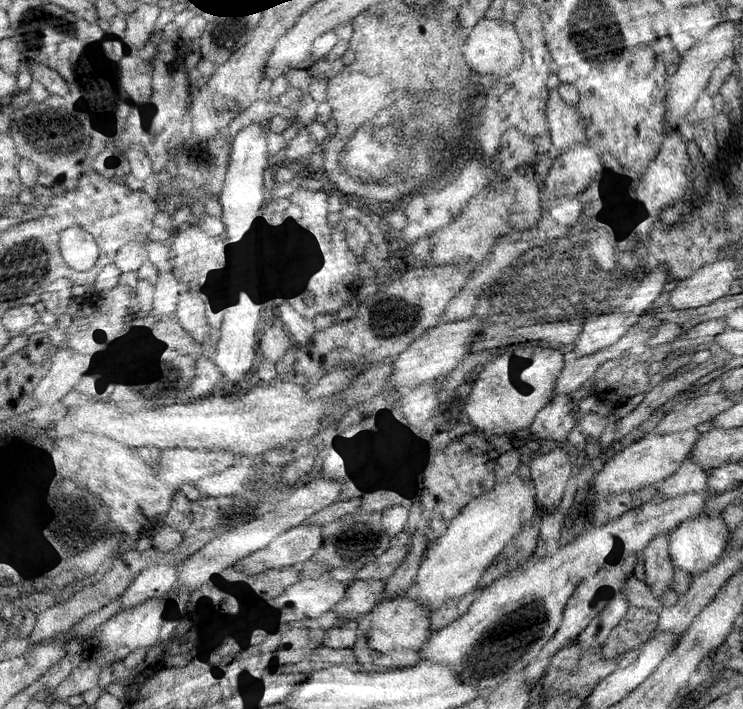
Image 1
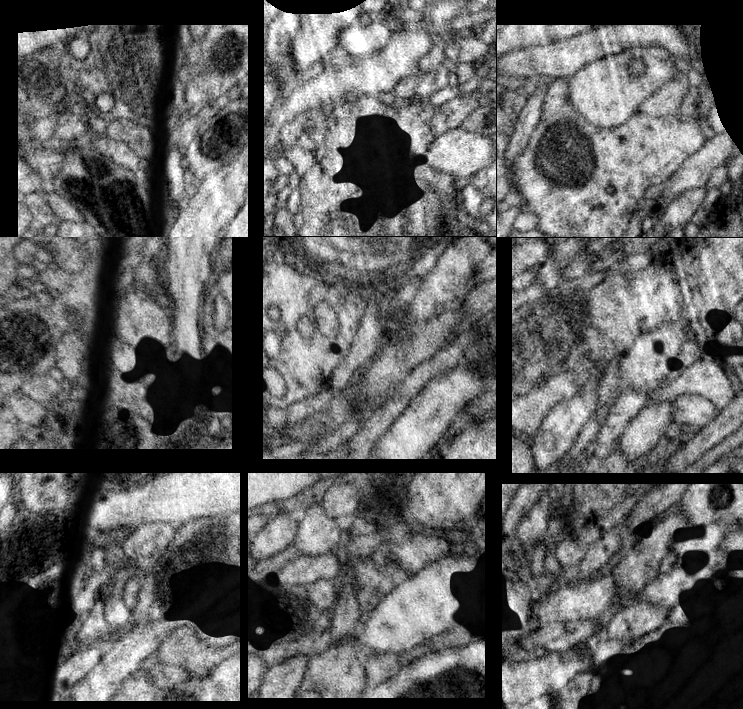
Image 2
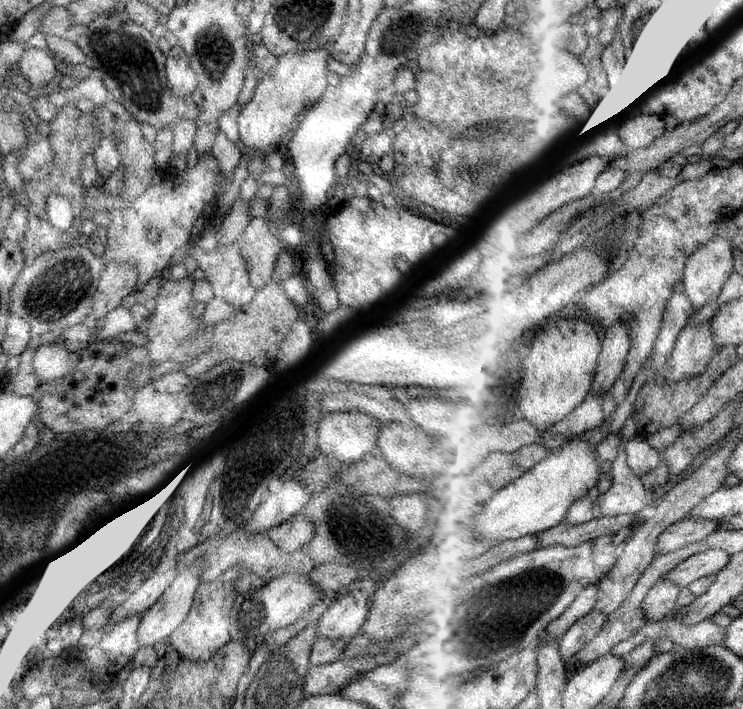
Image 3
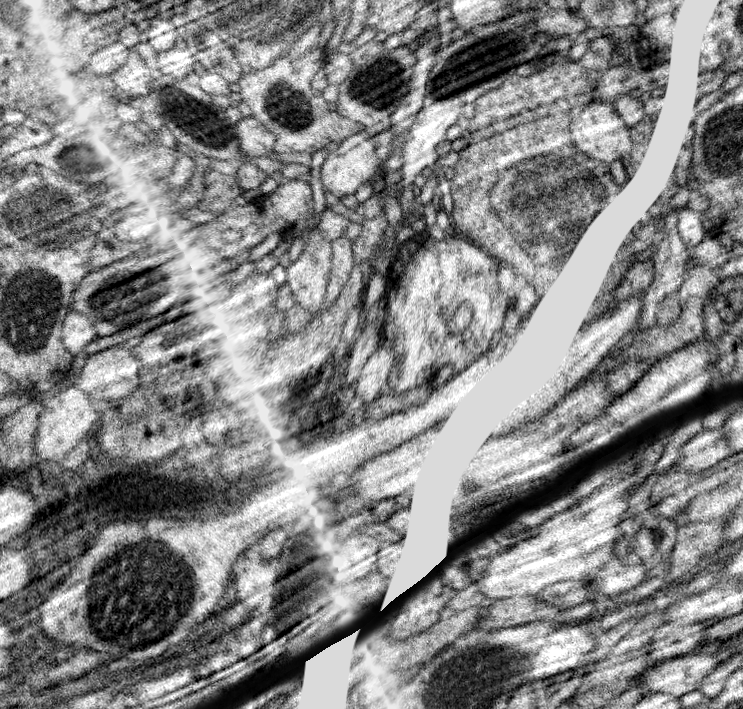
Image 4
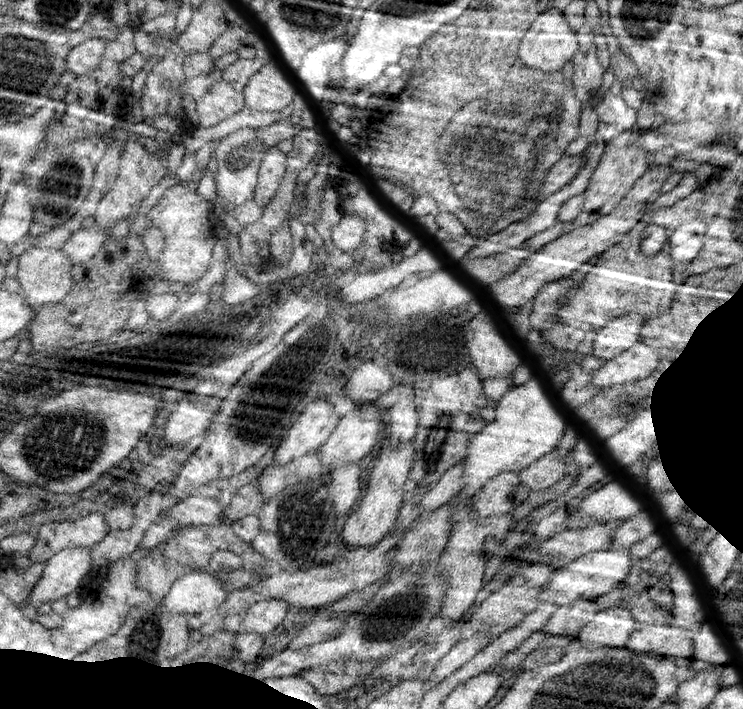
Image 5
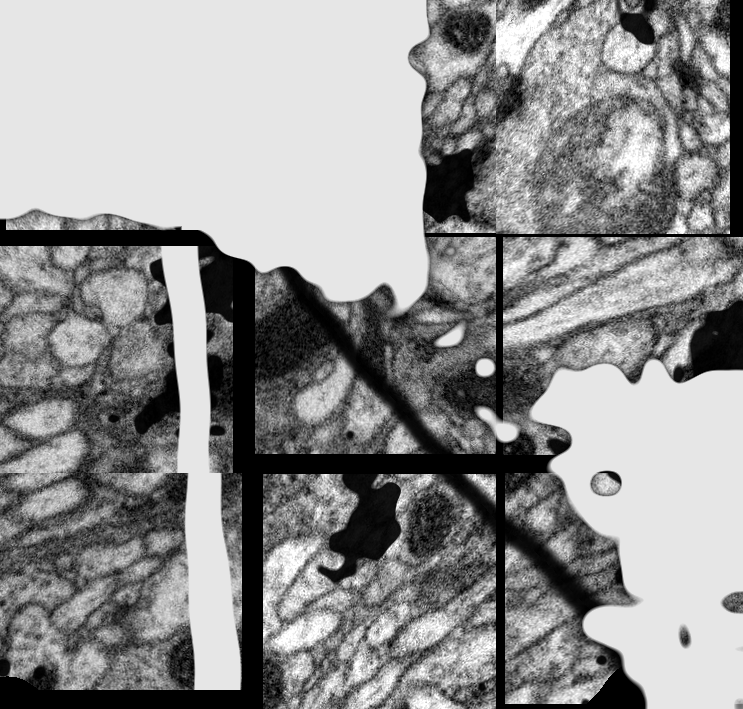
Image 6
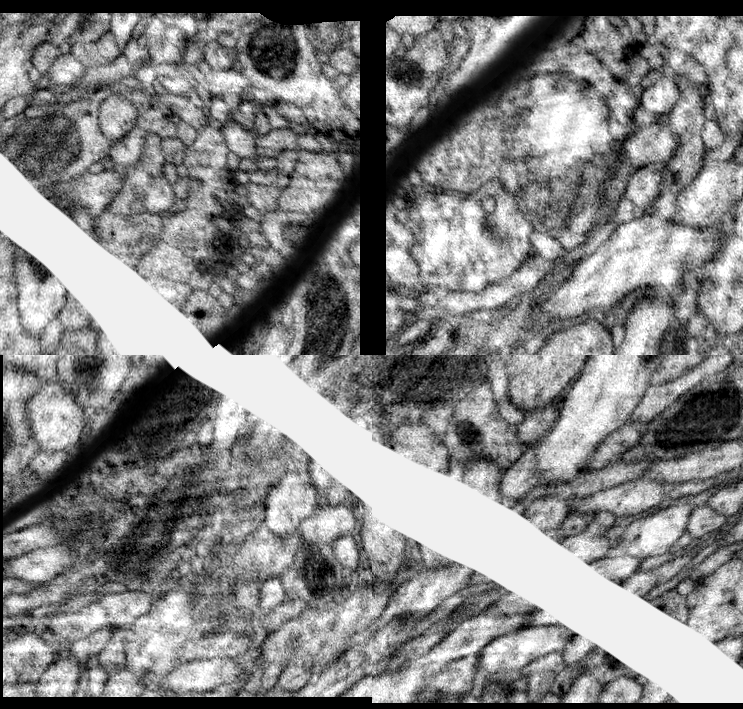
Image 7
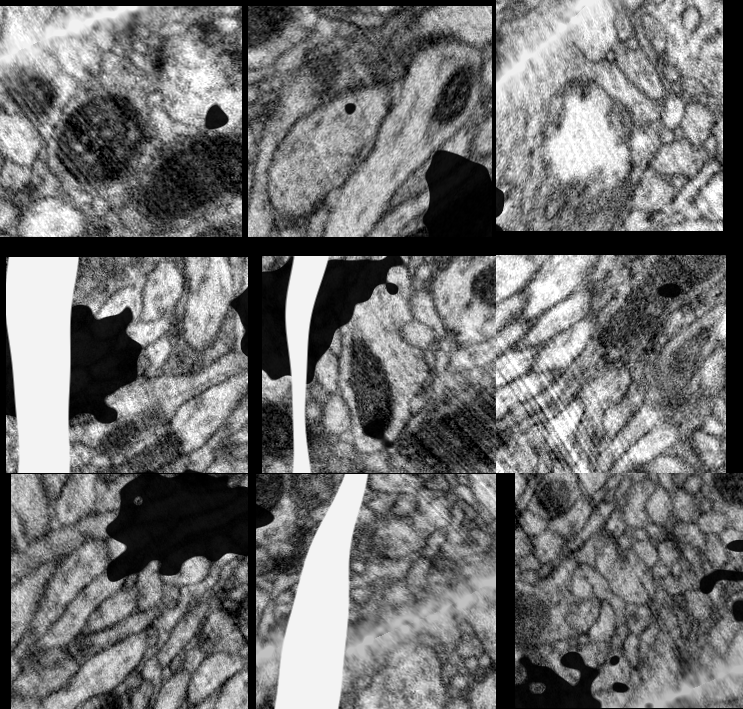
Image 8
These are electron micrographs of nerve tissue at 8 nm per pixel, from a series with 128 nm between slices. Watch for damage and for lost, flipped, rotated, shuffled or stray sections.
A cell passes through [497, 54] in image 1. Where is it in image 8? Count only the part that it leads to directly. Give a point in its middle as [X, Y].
[594, 25]

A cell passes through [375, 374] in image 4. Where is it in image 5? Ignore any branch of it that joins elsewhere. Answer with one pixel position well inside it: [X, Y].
[348, 237]

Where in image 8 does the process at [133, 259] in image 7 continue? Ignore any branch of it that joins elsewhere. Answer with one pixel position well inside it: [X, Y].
[25, 20]

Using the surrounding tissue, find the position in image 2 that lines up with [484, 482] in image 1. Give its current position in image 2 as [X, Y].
[423, 571]

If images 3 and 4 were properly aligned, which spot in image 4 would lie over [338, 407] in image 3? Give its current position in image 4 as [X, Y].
[355, 528]

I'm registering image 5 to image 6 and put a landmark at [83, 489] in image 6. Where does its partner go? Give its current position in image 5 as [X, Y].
[16, 482]

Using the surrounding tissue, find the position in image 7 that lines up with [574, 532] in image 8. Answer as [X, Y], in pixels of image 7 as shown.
[110, 61]

